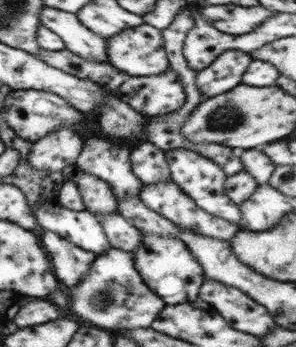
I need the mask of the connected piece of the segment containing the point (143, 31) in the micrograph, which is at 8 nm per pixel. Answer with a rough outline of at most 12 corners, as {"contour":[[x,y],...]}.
{"contour":[[146,23],[106,40],[129,76],[169,66],[161,29]]}

